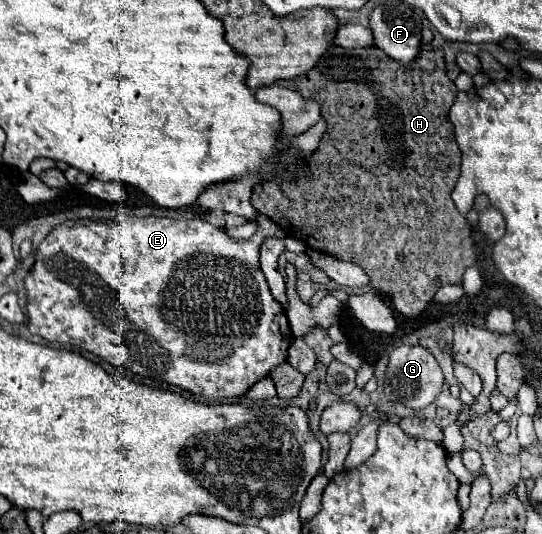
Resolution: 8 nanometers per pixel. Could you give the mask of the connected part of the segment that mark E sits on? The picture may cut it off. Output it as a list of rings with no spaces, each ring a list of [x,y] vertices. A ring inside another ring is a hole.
[[[118,216],[114,220],[70,220],[60,226],[56,226],[38,246],[36,250],[36,262],[32,270],[28,272],[24,284],[26,284],[26,296],[28,296],[28,328],[32,334],[42,336],[48,342],[58,342],[64,346],[74,346],[78,350],[88,350],[96,354],[102,360],[108,360],[112,366],[130,370],[132,374],[160,380],[172,386],[178,386],[194,396],[204,396],[206,400],[224,400],[224,398],[236,398],[244,394],[254,382],[266,378],[282,360],[288,358],[288,346],[294,340],[294,334],[290,330],[290,324],[282,312],[282,306],[272,298],[266,276],[260,268],[260,248],[268,236],[283,238],[282,230],[270,218],[258,220],[258,232],[250,240],[234,240],[228,236],[226,228],[216,228],[210,222],[204,222],[200,218],[194,220],[172,220],[172,218],[160,218],[160,216]]]

